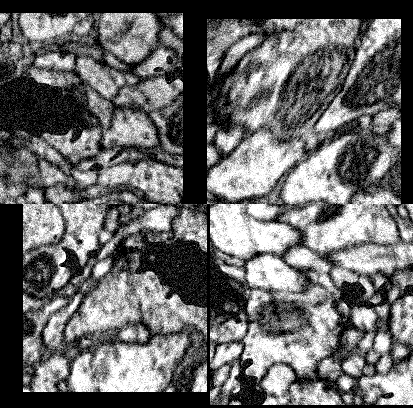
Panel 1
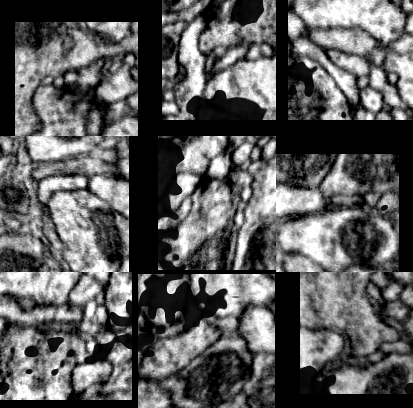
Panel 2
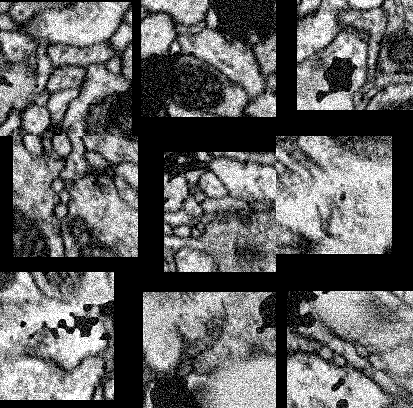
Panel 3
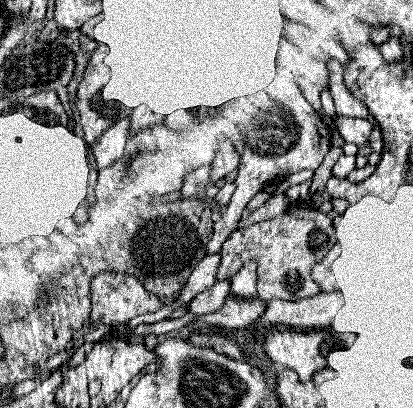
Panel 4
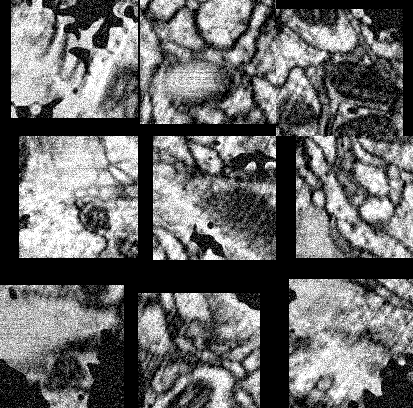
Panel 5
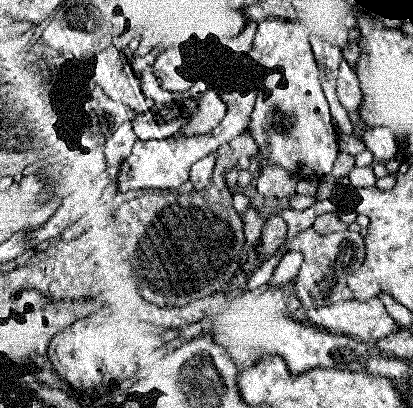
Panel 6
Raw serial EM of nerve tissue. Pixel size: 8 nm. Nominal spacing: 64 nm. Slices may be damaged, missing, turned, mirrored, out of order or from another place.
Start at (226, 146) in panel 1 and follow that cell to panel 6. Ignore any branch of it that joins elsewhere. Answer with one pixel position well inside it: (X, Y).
(283, 275)

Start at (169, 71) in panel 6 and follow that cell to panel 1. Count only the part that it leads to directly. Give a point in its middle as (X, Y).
(125, 29)

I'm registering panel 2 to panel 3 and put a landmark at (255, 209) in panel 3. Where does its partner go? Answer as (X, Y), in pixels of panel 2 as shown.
(38, 309)

